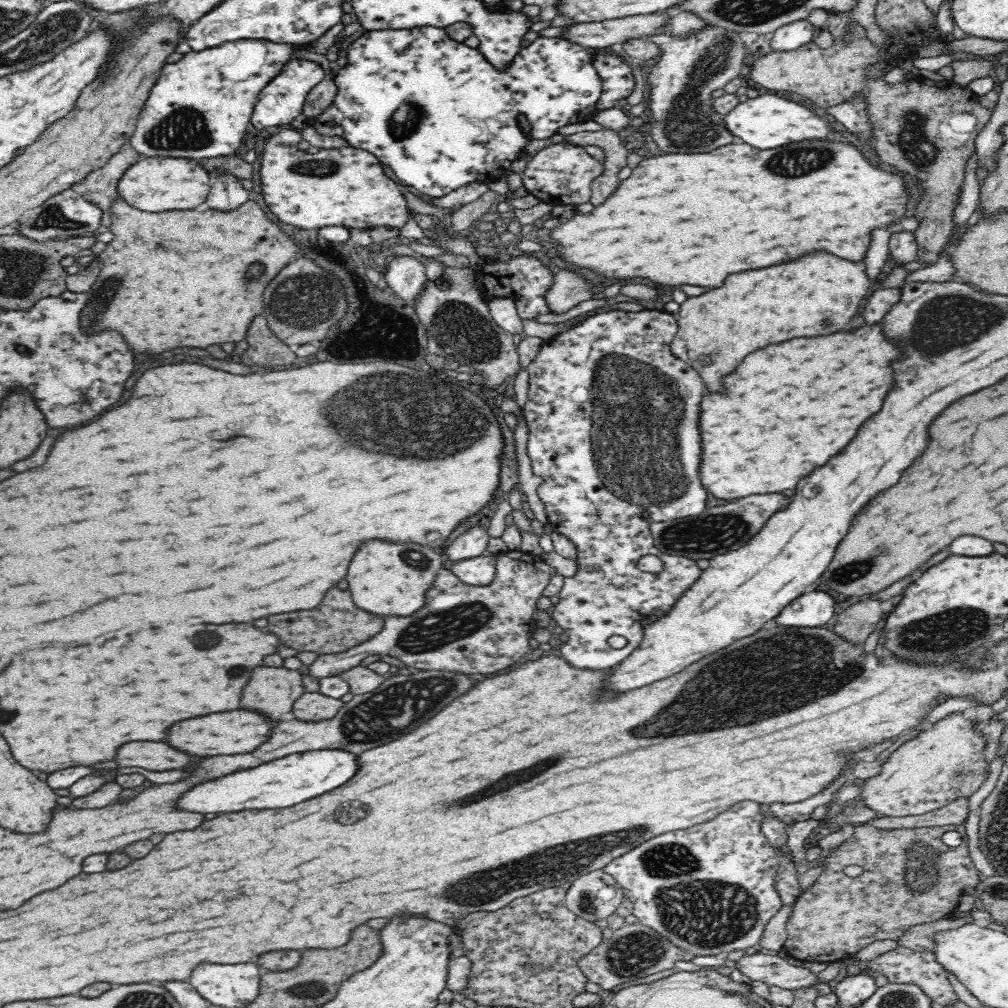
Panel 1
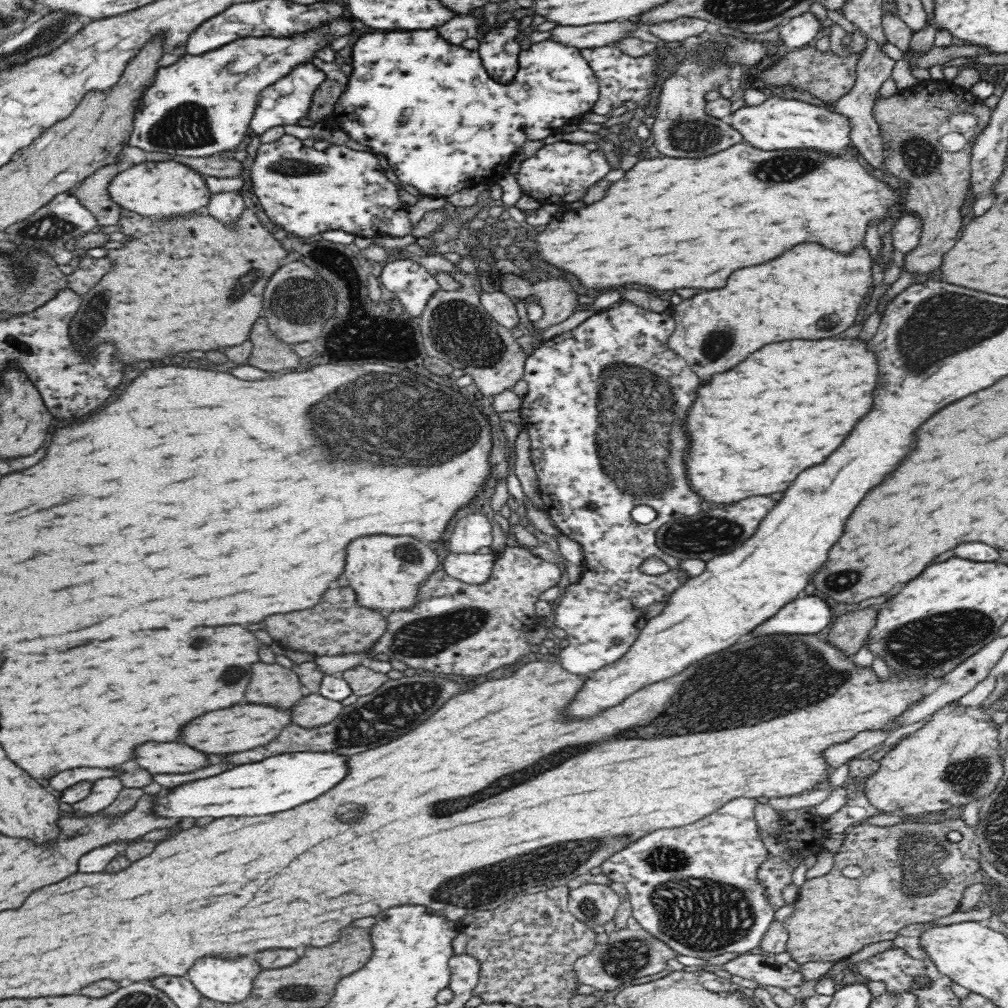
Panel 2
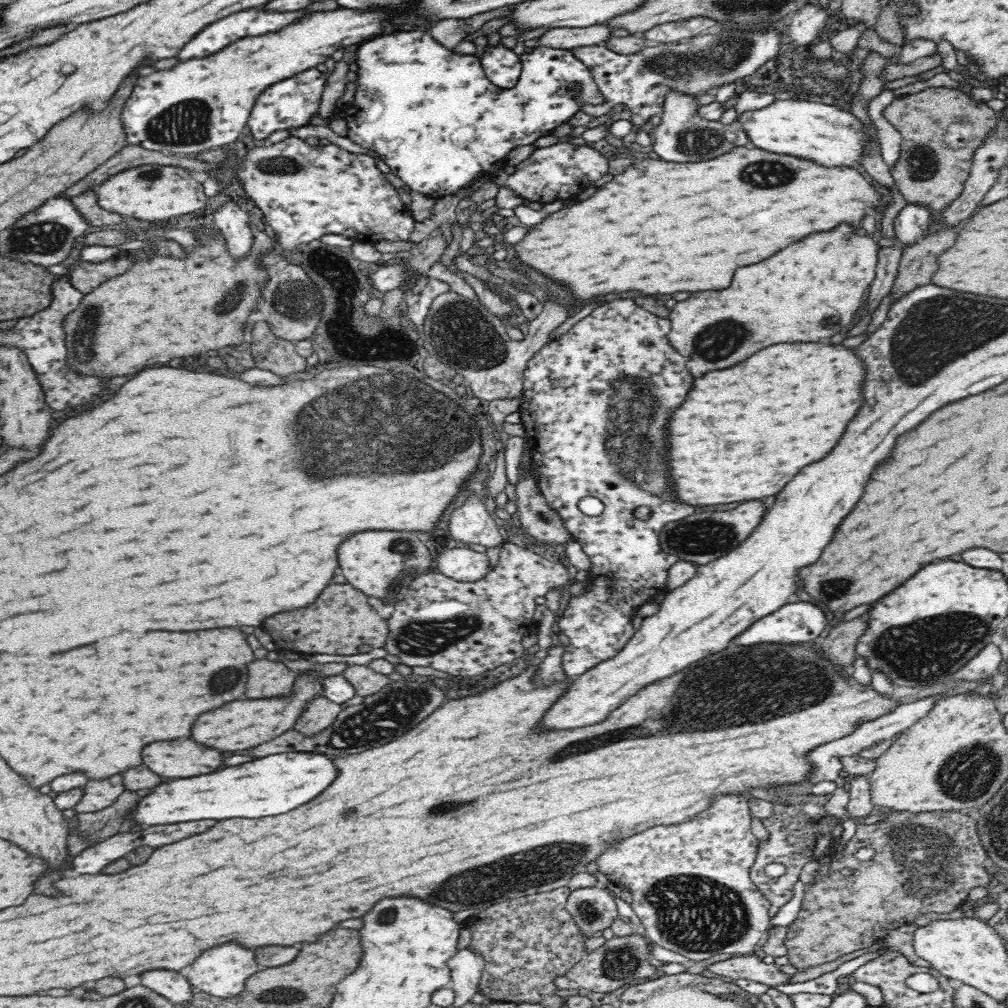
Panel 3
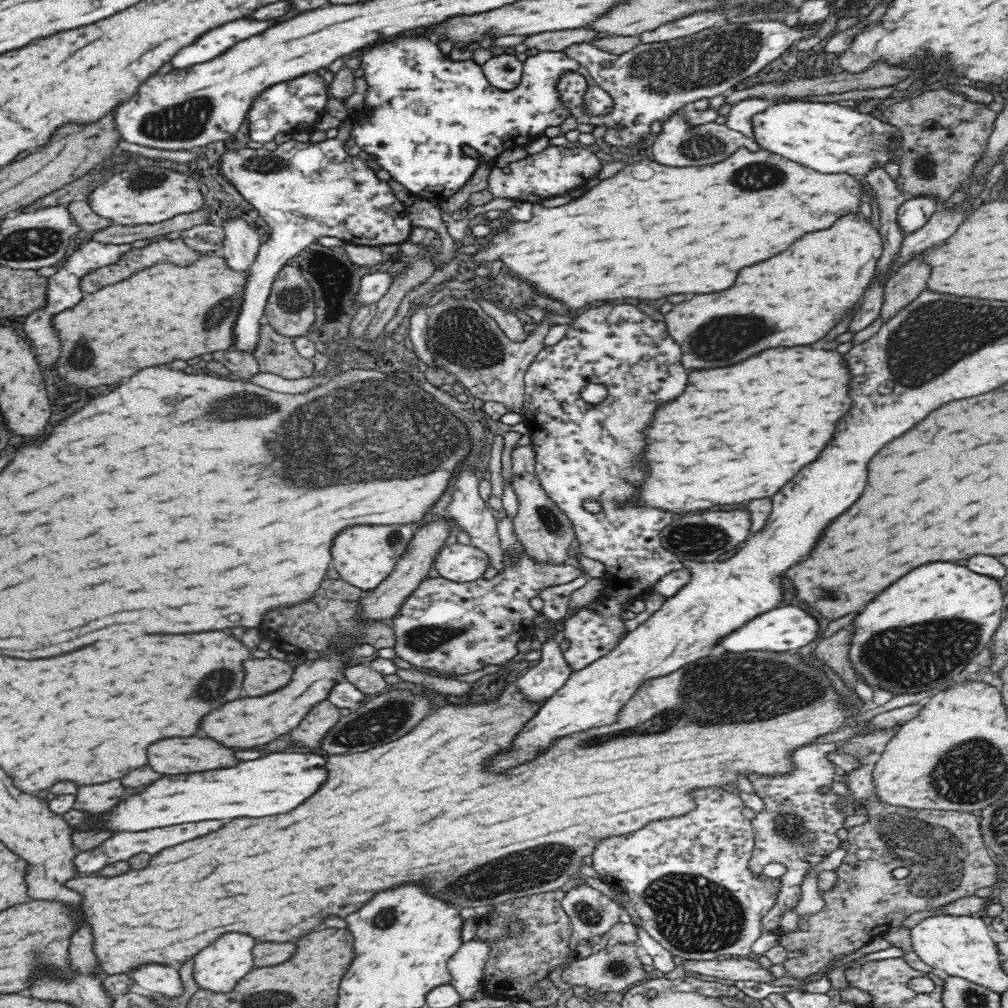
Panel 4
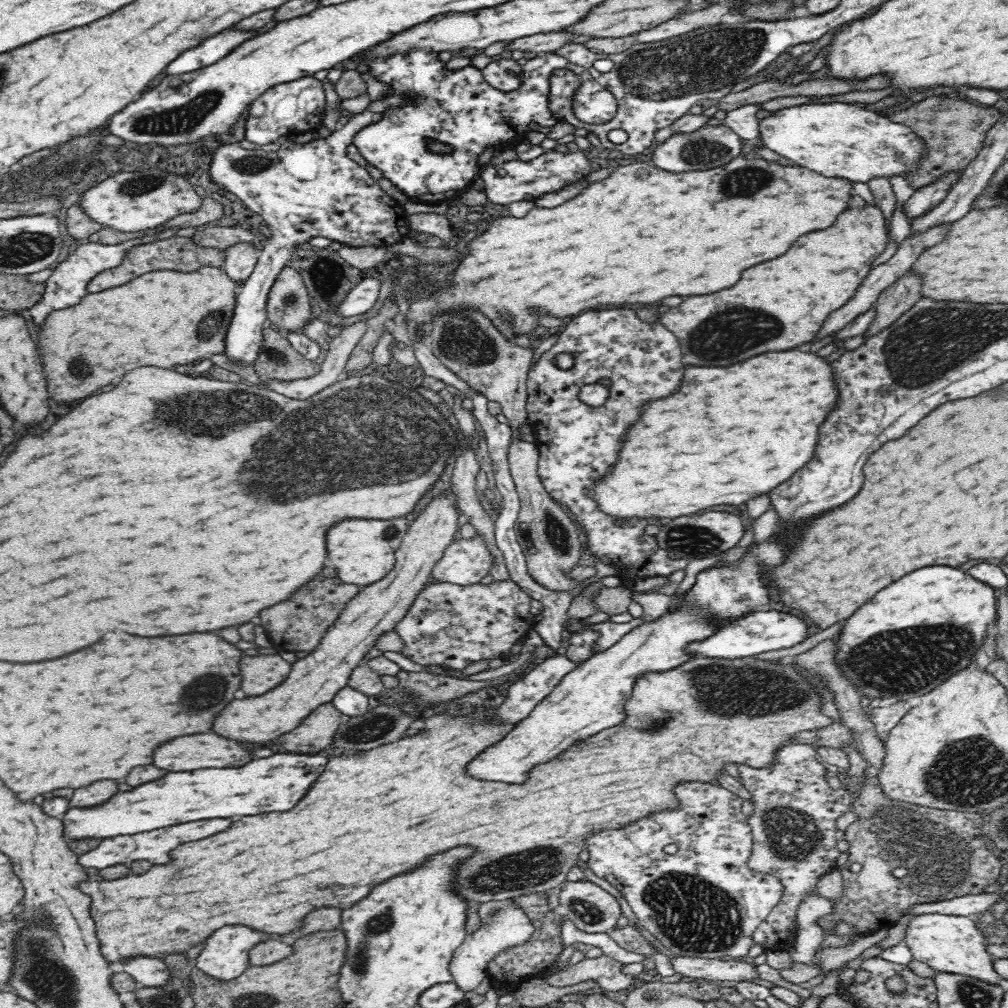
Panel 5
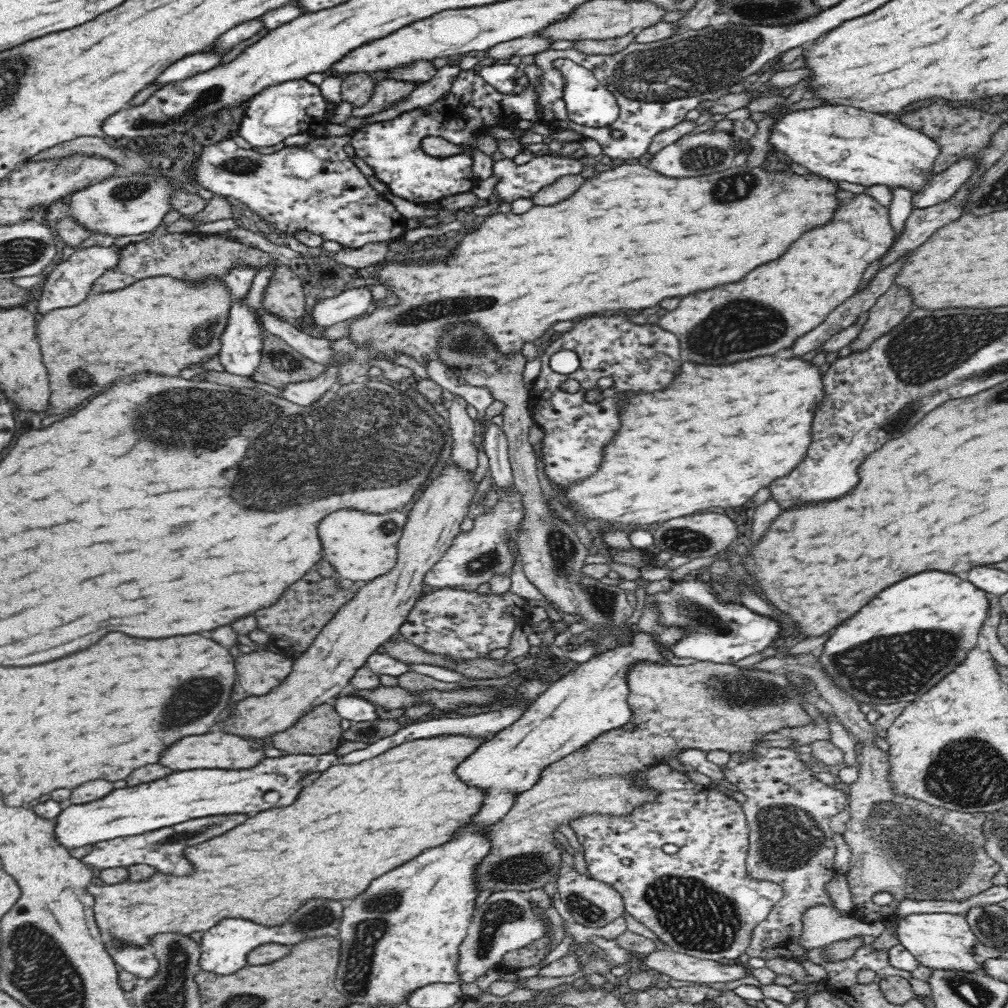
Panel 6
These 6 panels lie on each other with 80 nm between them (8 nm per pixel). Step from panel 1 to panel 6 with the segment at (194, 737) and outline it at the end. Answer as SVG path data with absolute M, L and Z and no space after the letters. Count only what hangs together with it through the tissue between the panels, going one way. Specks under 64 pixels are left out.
M454 463L445 464L440 474L422 490L408 512L402 536L397 544L396 564L382 576L377 576L369 583L359 586L356 594L340 607L334 618L316 636L312 645L299 658L296 658L292 672L283 680L283 684L265 696L250 696L238 702L232 716L226 722L222 722L220 728L224 732L232 732L232 734L248 739L266 738L266 736L290 728L300 716L304 716L316 706L331 703L350 688L351 678L356 671L367 665L368 658L376 653L379 646L383 646L400 632L409 612L423 595L425 574L440 560L441 556L453 545L453 540L461 533L460 524L466 518L468 509L474 502L473 499L478 492L477 485L474 472L468 472Z

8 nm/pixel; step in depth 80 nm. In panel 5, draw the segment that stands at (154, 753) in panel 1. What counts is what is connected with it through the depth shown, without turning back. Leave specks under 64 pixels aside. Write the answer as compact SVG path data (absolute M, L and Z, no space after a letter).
M196 734L196 736L176 738L160 746L154 754L154 766L164 768L168 772L186 772L186 770L198 770L198 768L238 768L252 762L254 756L252 746L242 746L236 740L228 740L216 734Z

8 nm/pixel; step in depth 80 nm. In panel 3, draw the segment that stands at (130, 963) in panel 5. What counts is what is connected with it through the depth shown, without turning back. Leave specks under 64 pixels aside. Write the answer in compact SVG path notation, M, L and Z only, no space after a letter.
M168 970L144 972L144 976L140 976L140 985L166 997L174 1005L187 1005L196 991L183 974Z

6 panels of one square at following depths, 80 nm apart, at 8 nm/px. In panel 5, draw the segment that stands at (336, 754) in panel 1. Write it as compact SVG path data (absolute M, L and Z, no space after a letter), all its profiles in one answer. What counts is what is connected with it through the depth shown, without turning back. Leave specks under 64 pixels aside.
M278 753L270 758L258 758L246 764L244 768L200 768L194 772L170 772L160 780L150 784L142 784L128 792L118 792L109 800L98 806L69 808L60 817L62 820L62 835L68 841L84 839L107 839L122 835L135 835L140 832L150 832L156 828L166 828L182 822L204 820L204 818L228 818L228 816L254 816L262 812L284 812L294 808L296 802L308 792L312 782L330 762L329 758L304 753Z

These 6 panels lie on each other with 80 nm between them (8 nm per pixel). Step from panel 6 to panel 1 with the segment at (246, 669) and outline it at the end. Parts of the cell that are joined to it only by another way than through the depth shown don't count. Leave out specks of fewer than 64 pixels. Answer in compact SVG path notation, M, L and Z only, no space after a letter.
M258 666L254 672L252 672L252 678L248 680L248 686L244 688L244 694L242 694L242 708L250 708L250 710L258 710L258 712L264 712L268 718L272 718L272 720L282 720L285 717L289 716L282 716L282 714L290 714L292 713L293 704L296 702L296 700L300 699L302 697L302 694L305 694L305 688L303 687L302 677L301 677L301 671L299 669L292 670L286 670L286 668L270 668L270 666Z

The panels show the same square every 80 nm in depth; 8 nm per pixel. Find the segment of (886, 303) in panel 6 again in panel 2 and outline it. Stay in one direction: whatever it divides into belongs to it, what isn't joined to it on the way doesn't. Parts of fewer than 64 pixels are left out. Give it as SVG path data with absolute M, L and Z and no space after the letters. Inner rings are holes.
M932 80L897 91L890 98L880 99L877 96L873 108L884 142L888 173L904 181L907 187L904 201L906 208L921 217L923 222L919 243L910 252L904 253L903 257L902 270L914 275L914 281L910 285L936 281L936 274L933 272L941 268L943 256L956 244L958 232L961 232L960 228L963 228L966 221L961 215L961 207L969 190L975 137L990 122L993 111L978 97L970 95L968 90L960 89L954 84L951 88L926 88L925 85L930 82ZM958 112L973 114L977 124L974 136L960 152L948 152L941 145L938 129Z

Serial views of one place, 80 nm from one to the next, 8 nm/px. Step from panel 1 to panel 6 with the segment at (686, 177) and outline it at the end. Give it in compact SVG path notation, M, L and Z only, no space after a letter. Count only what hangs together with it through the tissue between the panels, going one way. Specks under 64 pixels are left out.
M623 164L612 168L599 168L595 175L587 174L590 178L586 178L586 182L566 200L562 200L560 204L554 206L532 206L528 212L524 214L503 214L494 213L494 216L488 215L488 218L482 222L482 226L478 230L474 230L472 234L466 234L462 238L462 242L456 246L456 250L442 260L432 260L432 262L414 262L414 260L406 260L406 262L388 262L374 272L374 276L378 277L378 282L386 286L388 290L392 290L400 302L394 306L382 306L376 304L372 312L366 312L352 318L348 324L348 335L350 341L354 343L355 348L368 349L370 358L375 359L380 356L382 360L394 361L400 354L412 357L422 366L426 366L430 361L438 361L442 366L447 366L447 362L443 362L443 358L438 356L436 348L440 346L440 336L446 334L454 324L460 322L470 322L480 326L490 340L494 342L494 346L502 352L502 355L510 355L521 353L523 346L528 343L533 343L534 340L544 336L546 330L550 326L554 326L556 322L564 322L564 320L578 320L578 318L586 318L586 316L596 316L596 314L604 314L604 312L618 312L618 310L640 310L640 308L650 308L654 304L658 304L664 298L674 298L674 296L688 296L692 292L698 290L708 290L714 288L718 284L728 284L728 282L736 282L742 280L748 272L752 272L754 268L780 258L794 240L798 240L808 228L826 224L834 210L838 208L840 200L834 196L834 192L838 190L829 180L822 180L818 175L800 176L800 174L784 174L784 180L780 180L778 172L765 172L764 167L748 168L747 165L736 168L732 166L726 172L714 174L714 176L698 176L698 178L666 178L666 176L658 176L658 172L651 170L642 164Z

